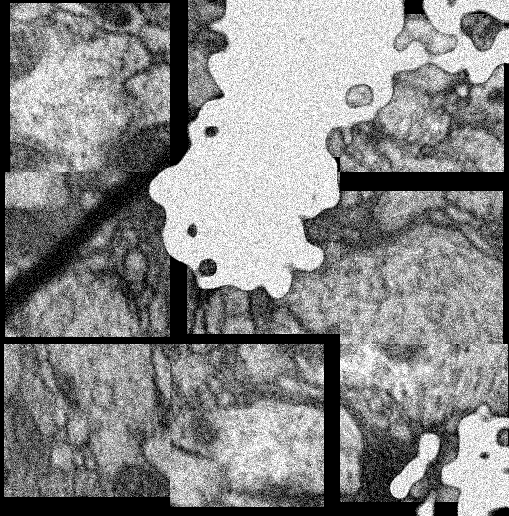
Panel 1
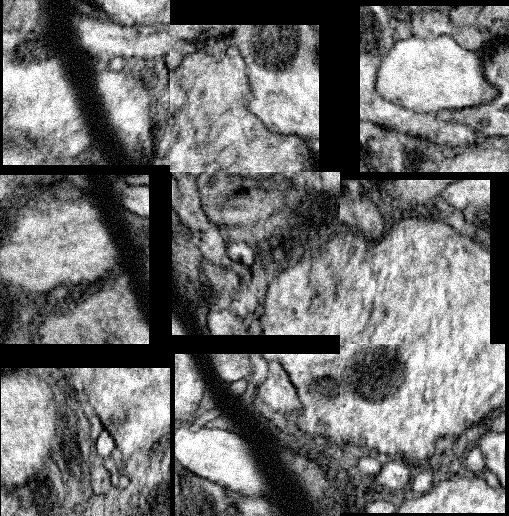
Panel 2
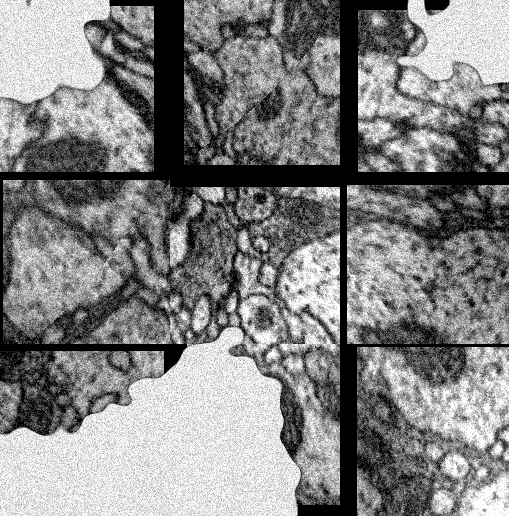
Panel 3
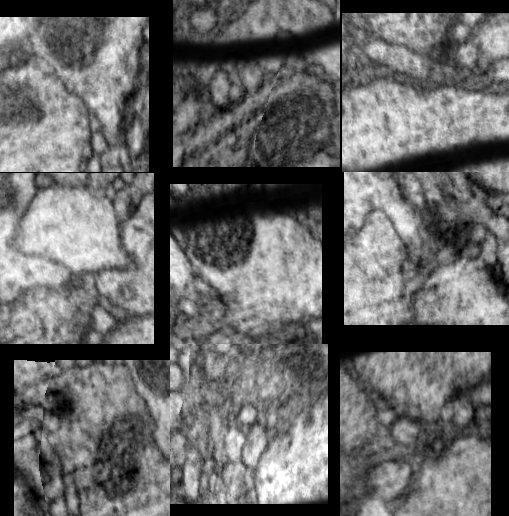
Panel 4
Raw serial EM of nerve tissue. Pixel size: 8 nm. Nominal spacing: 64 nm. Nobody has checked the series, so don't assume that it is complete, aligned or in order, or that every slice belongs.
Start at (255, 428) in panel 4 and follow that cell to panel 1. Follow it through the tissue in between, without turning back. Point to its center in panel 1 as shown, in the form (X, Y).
(237, 296)

